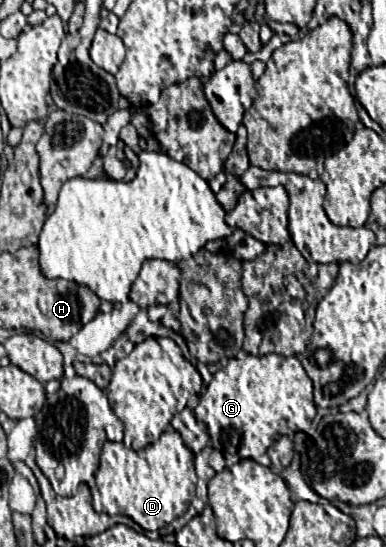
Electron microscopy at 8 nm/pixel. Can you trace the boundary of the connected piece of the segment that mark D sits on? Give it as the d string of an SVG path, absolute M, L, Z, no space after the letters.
M168 428L154 444L140 452L120 442L106 442L95 474L96 490L91 490L92 505L98 513L130 516L144 530L158 530L182 516L195 497L197 475L194 456L184 446L180 434Z

